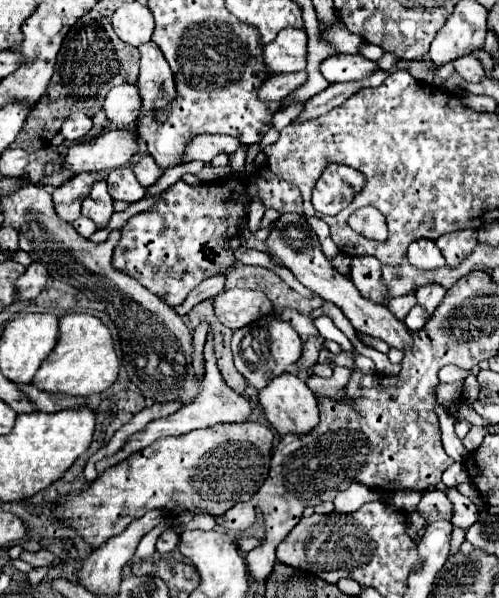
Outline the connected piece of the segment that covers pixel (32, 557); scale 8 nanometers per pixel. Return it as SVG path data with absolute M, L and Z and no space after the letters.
M23 550L21 552L21 560L29 562L33 566L49 566L49 564L53 564L57 560L57 556L51 554L49 550L39 550L39 552L27 552L27 550Z

